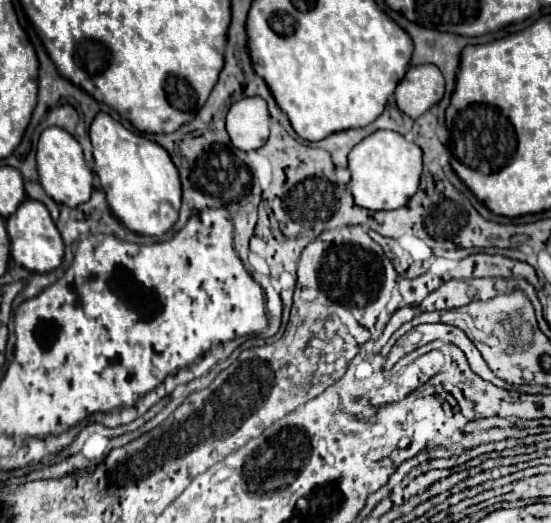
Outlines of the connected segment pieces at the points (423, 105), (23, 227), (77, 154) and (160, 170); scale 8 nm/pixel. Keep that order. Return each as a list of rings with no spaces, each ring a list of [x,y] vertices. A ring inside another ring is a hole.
[[[435,64],[411,66],[403,80],[395,88],[395,102],[401,112],[411,118],[419,118],[443,96],[443,74]]]
[[[25,198],[19,204],[19,208],[15,210],[15,214],[11,214],[5,220],[5,226],[7,226],[9,240],[11,240],[11,256],[19,266],[23,266],[31,272],[41,272],[43,274],[43,272],[55,270],[61,264],[61,260],[63,260],[63,240],[61,240],[59,230],[55,228],[53,218],[49,216],[49,210],[41,202]]]
[[[51,126],[41,132],[37,144],[37,172],[43,190],[57,202],[65,206],[79,206],[89,200],[93,192],[93,172],[83,158],[79,142],[65,130]]]
[[[99,112],[91,122],[89,138],[93,144],[95,176],[107,196],[113,216],[137,234],[167,234],[177,222],[181,208],[181,178],[167,150],[157,142],[127,130],[121,122],[113,120],[105,112]]]

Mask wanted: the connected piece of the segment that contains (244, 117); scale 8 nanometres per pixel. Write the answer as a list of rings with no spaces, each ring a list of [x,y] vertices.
[[[241,98],[227,112],[227,132],[239,150],[255,150],[269,138],[271,116],[263,98]]]

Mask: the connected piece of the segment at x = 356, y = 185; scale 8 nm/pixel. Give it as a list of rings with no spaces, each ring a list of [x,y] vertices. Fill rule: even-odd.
[[[377,130],[349,152],[351,192],[355,204],[367,210],[395,210],[407,204],[419,186],[421,148],[393,130]]]

